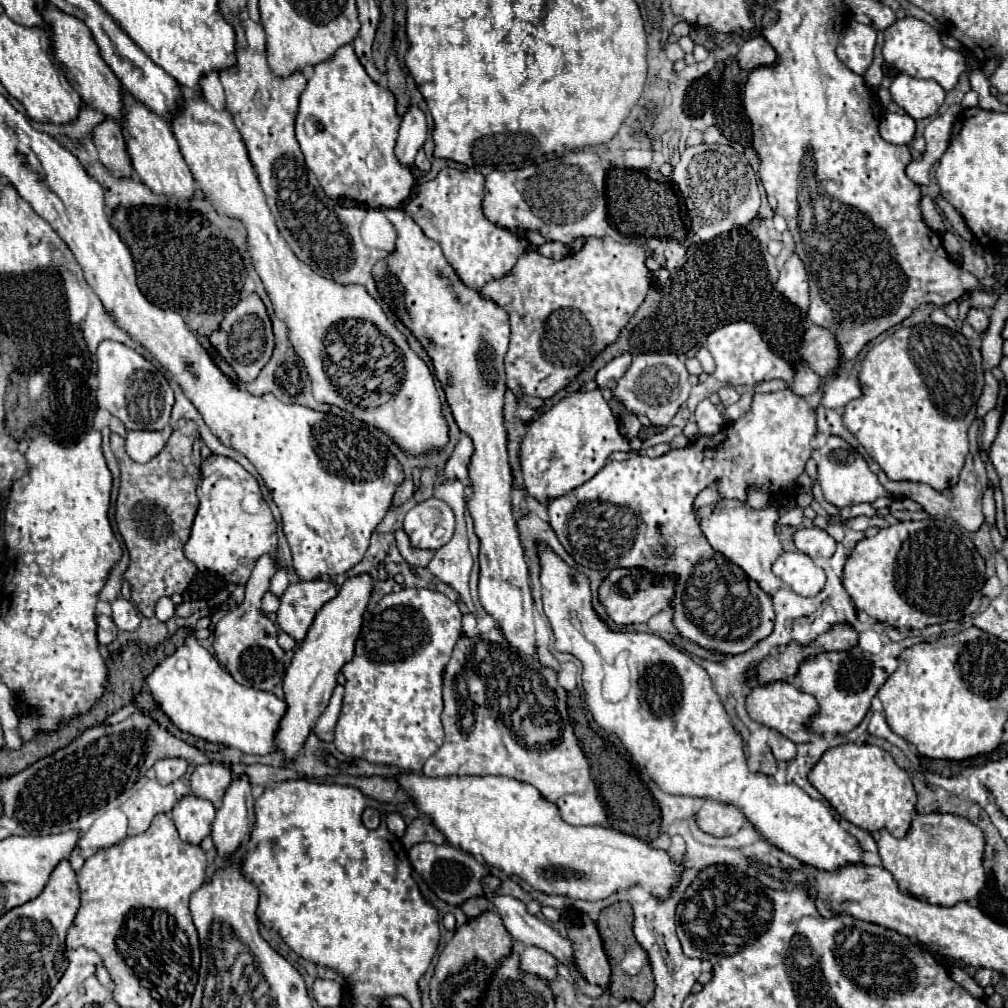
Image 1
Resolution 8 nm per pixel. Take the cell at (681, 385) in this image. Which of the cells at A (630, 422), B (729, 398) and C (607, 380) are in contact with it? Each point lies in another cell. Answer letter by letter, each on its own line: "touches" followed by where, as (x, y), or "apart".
A: touches (633, 414)
B: apart
C: touches (622, 375)

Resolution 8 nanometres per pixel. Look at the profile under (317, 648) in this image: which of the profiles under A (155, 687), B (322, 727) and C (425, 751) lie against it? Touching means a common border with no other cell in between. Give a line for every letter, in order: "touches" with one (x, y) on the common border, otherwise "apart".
A: touches (278, 723)
B: touches (326, 707)
C: touches (355, 643)

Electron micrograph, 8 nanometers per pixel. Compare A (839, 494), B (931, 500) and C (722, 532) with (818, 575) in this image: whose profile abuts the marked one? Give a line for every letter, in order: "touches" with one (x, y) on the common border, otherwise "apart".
A: apart
B: apart
C: touches (774, 572)

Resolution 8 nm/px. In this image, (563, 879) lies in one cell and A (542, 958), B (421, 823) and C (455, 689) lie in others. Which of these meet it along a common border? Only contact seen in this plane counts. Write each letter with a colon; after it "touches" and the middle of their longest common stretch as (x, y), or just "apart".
A: apart
B: touches (434, 825)
C: touches (521, 782)

